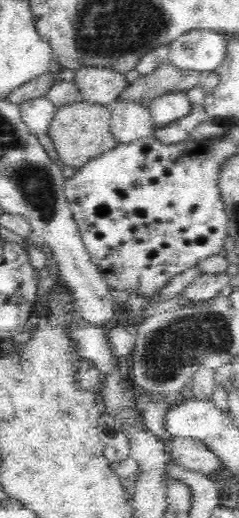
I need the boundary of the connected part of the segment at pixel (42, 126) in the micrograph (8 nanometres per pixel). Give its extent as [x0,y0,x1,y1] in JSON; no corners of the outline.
[19,96,58,137]

